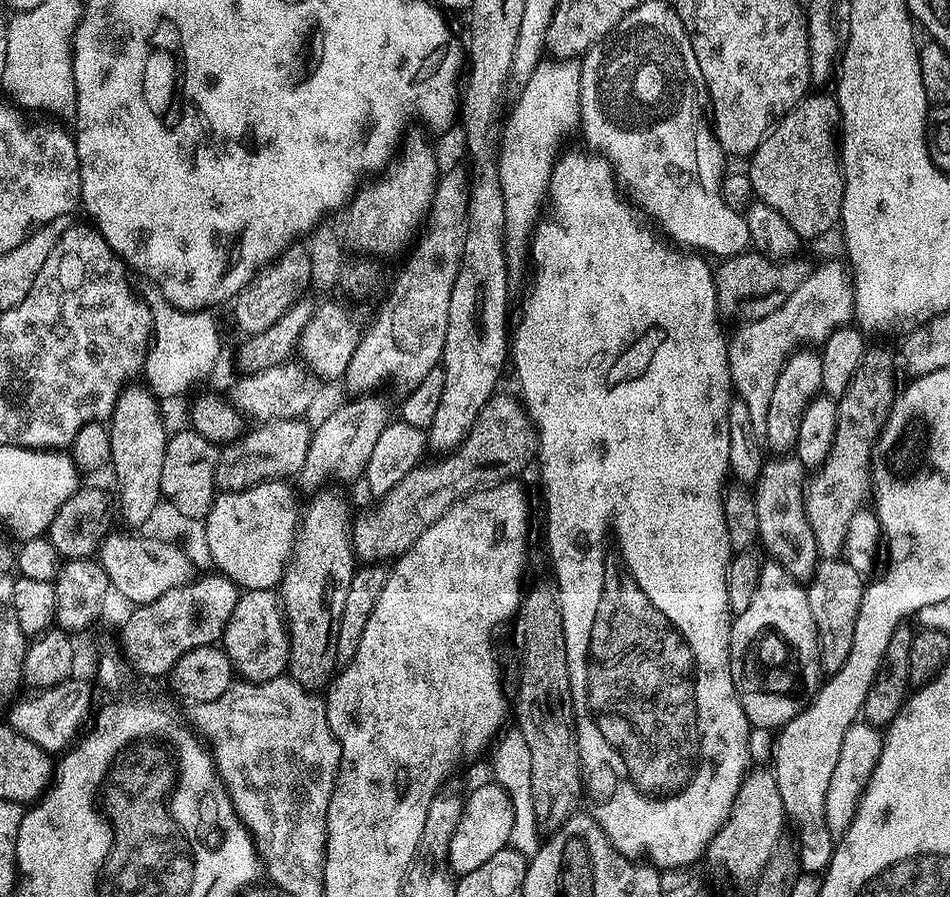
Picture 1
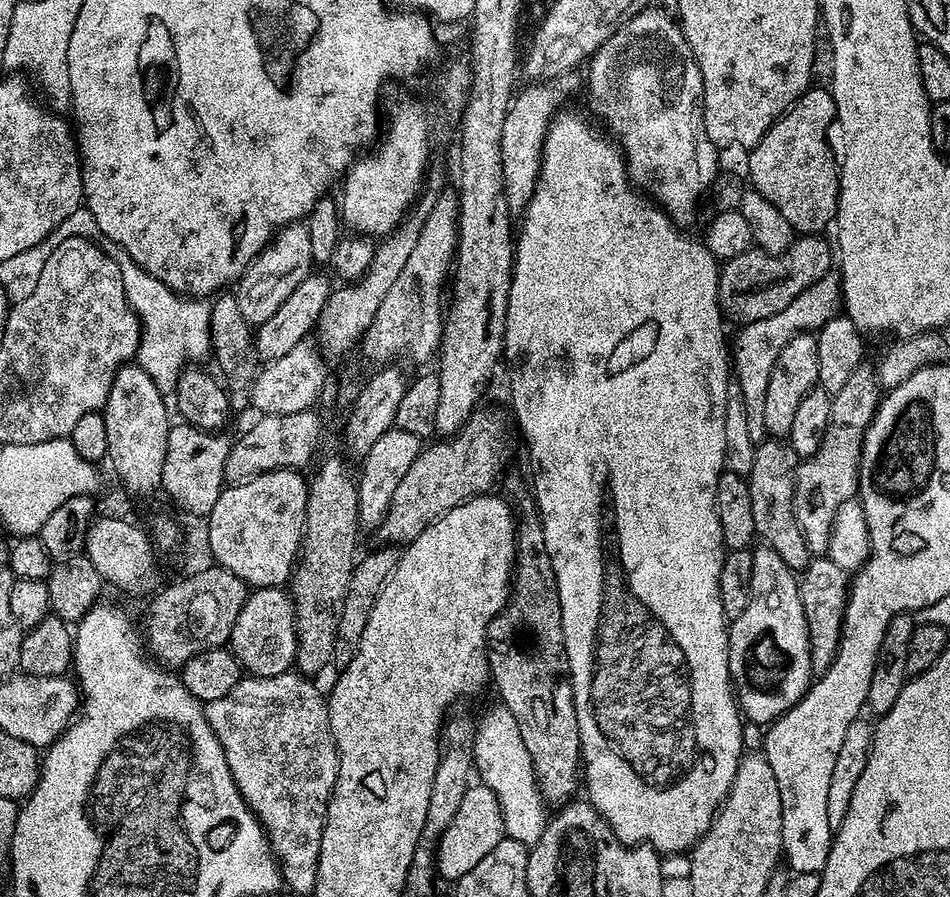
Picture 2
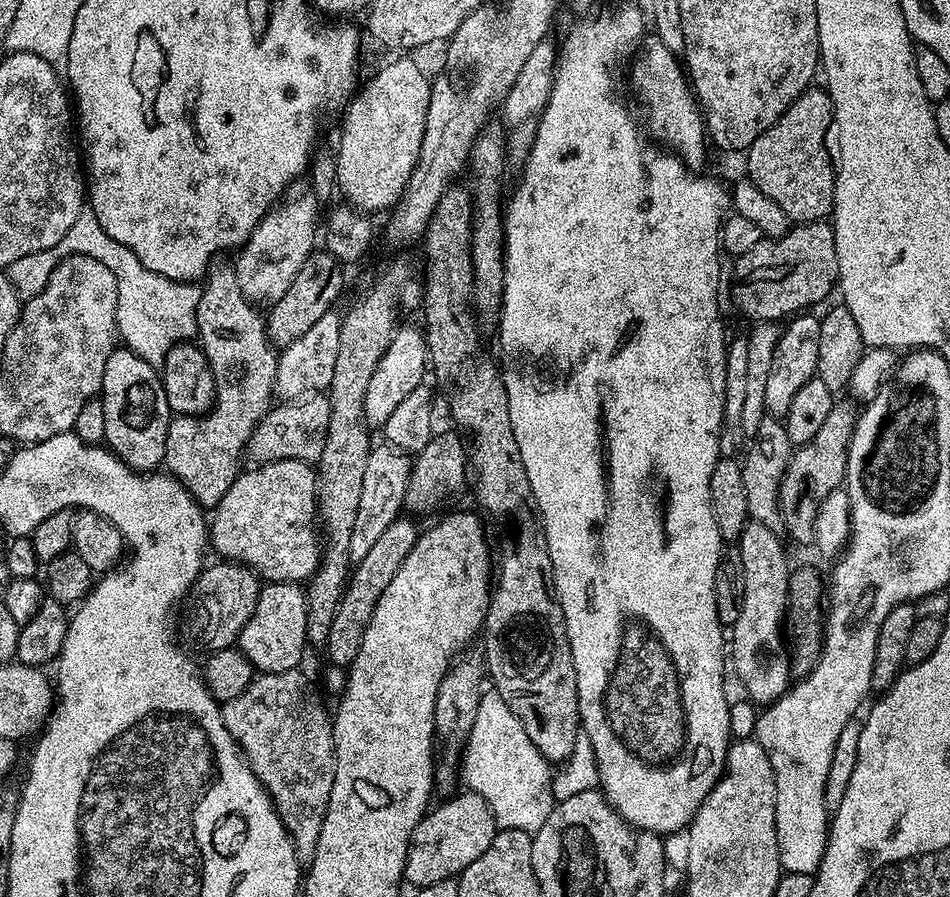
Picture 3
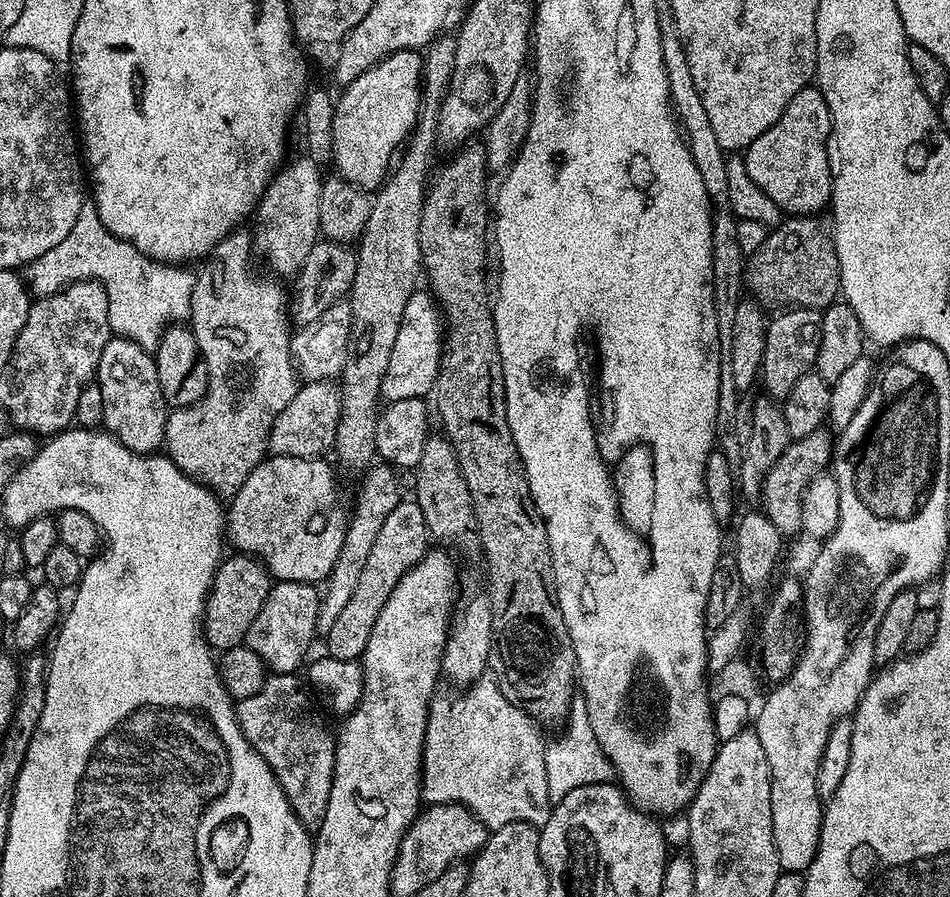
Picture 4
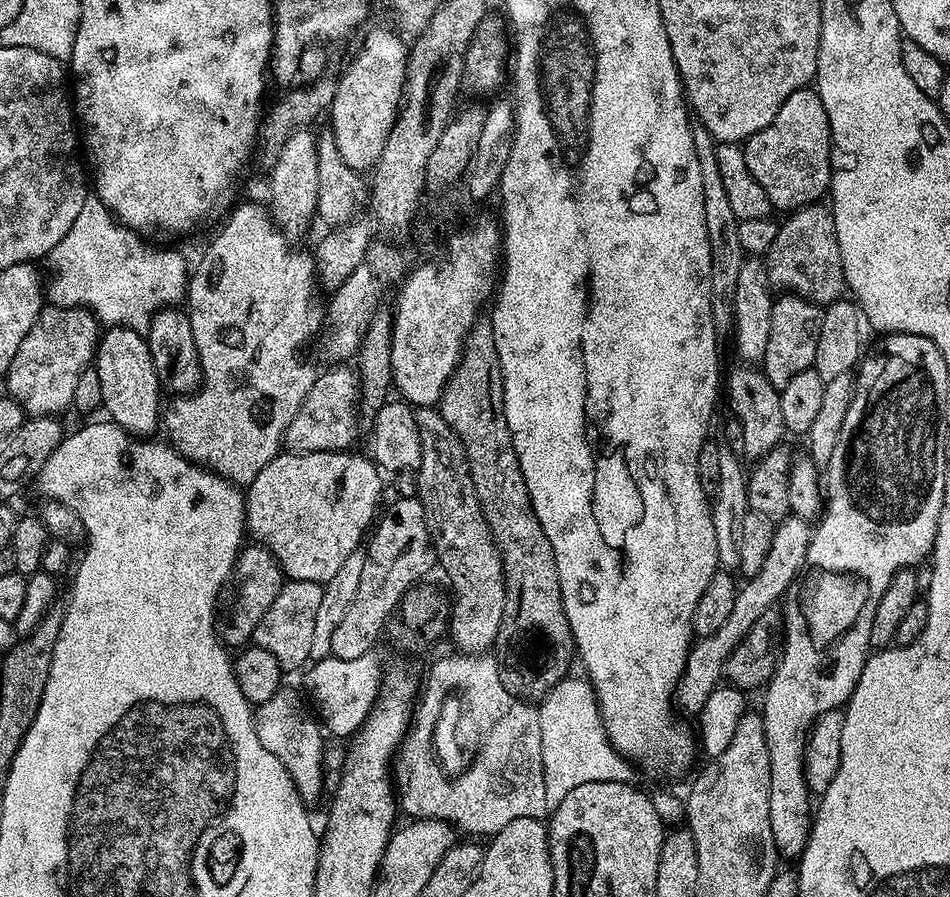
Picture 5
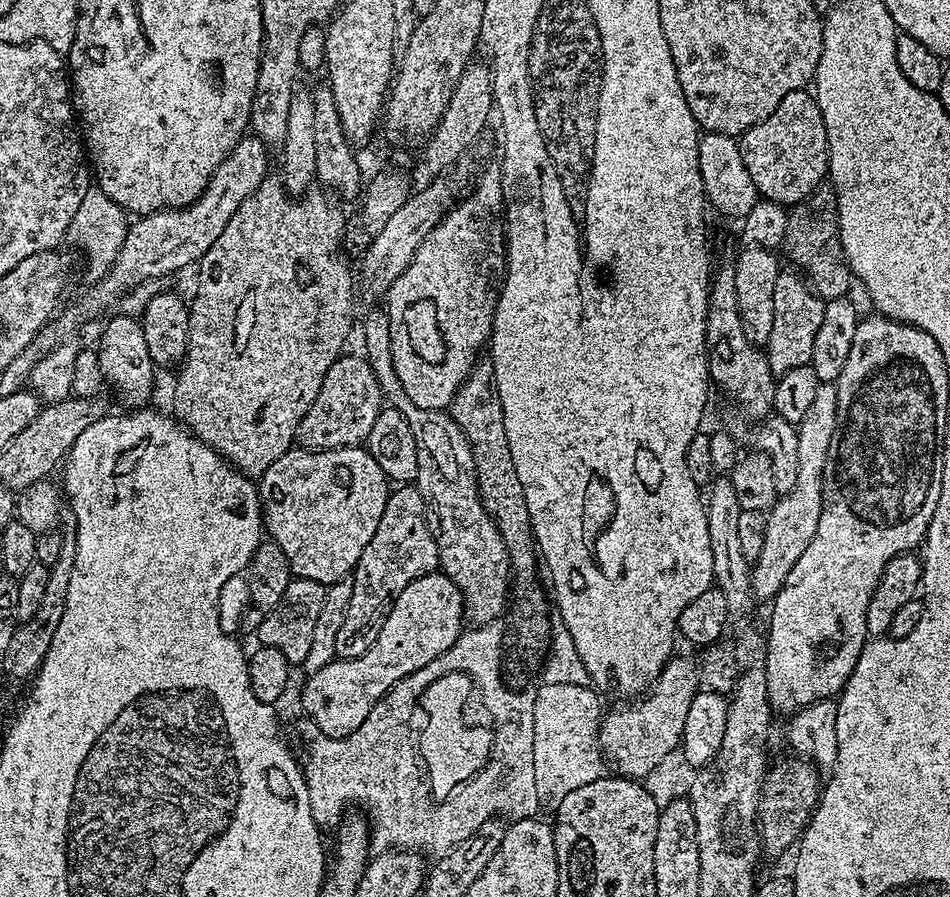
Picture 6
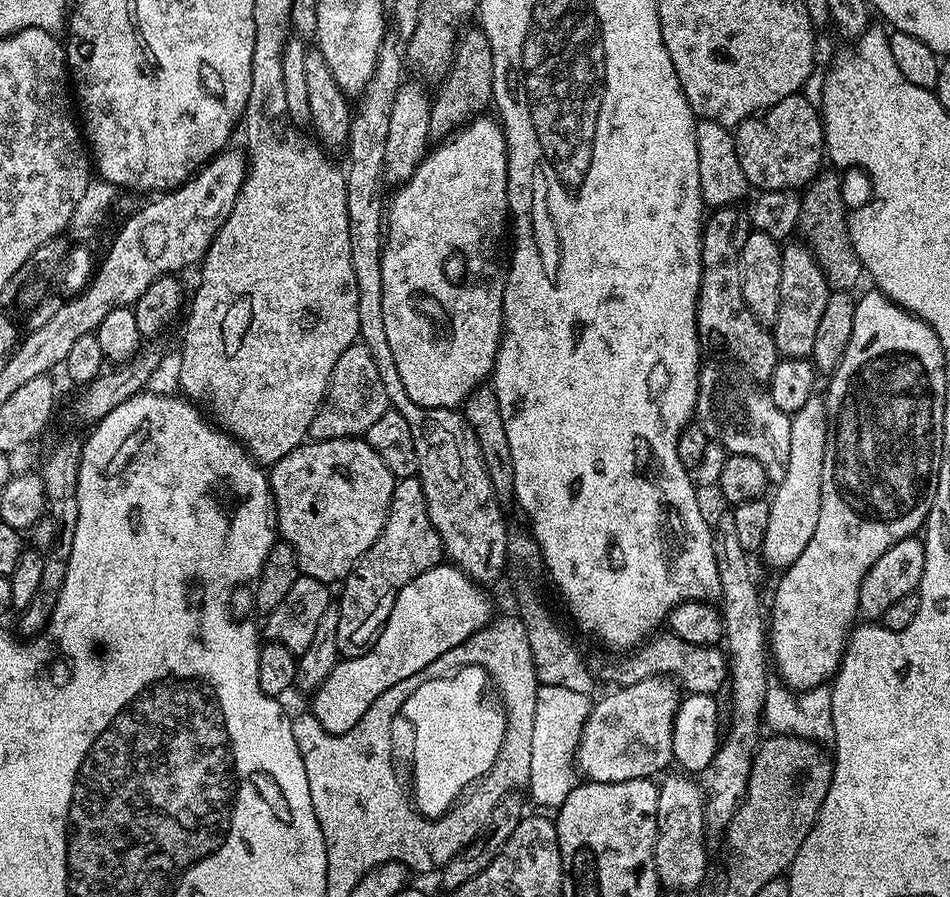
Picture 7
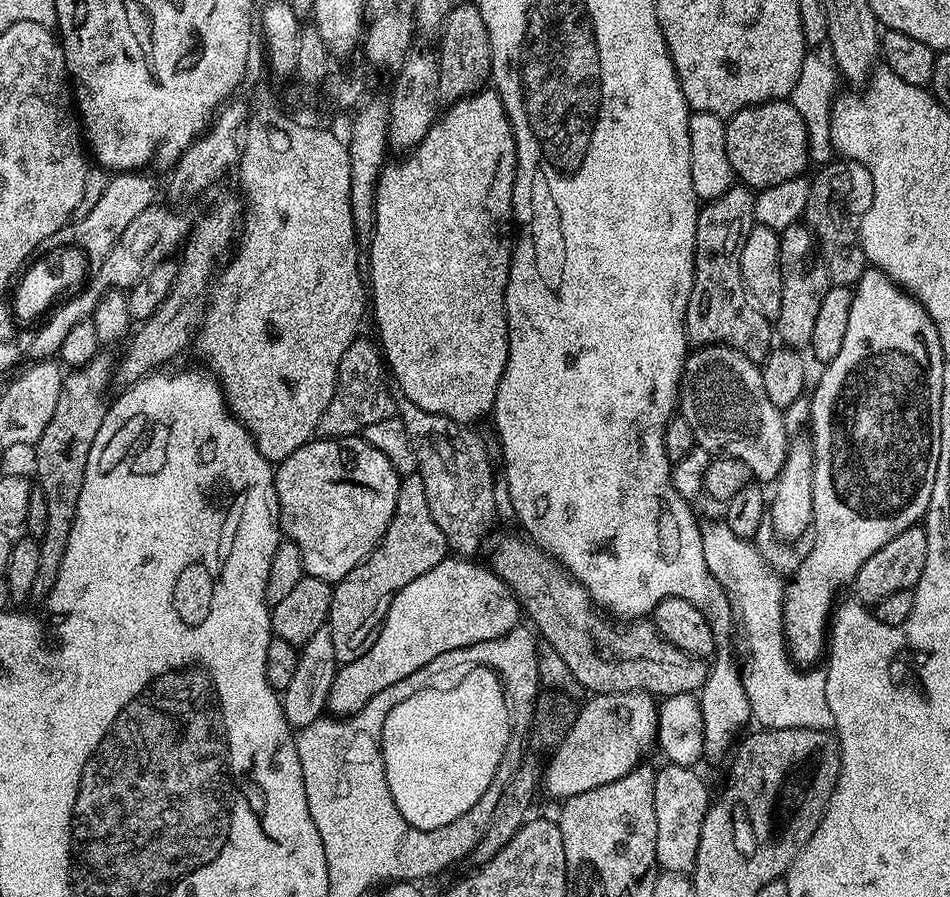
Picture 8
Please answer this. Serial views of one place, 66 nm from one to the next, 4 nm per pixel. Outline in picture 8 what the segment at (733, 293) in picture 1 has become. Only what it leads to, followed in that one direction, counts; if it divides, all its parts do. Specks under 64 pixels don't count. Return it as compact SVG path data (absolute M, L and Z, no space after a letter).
M829 162L817 167L816 176L811 177L810 198L806 202L802 220L815 234L824 259L828 262L828 279L833 285L854 286L869 267L866 254L860 245L857 225L848 217L848 191L852 188L849 165L844 162Z

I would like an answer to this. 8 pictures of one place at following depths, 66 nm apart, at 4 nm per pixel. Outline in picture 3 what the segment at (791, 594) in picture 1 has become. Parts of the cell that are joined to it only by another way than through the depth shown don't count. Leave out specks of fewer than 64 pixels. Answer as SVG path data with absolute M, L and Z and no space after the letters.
M750 522L742 532L738 547L742 554L742 567L746 573L746 594L742 598L742 614L730 626L730 664L736 667L736 676L744 683L747 699L757 706L773 704L790 687L794 673L790 663L790 652L786 647L785 627L788 611L788 573L790 563L784 553L784 544L779 540L777 529L764 524Z

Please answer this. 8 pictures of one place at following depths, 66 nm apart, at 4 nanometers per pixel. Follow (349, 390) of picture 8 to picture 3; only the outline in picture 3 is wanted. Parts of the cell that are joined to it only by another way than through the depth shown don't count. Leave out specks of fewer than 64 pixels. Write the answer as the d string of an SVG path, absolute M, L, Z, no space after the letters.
M308 392L293 400L285 400L269 408L262 422L248 440L247 459L253 465L279 460L319 461L326 434L330 430L330 401L324 392Z

